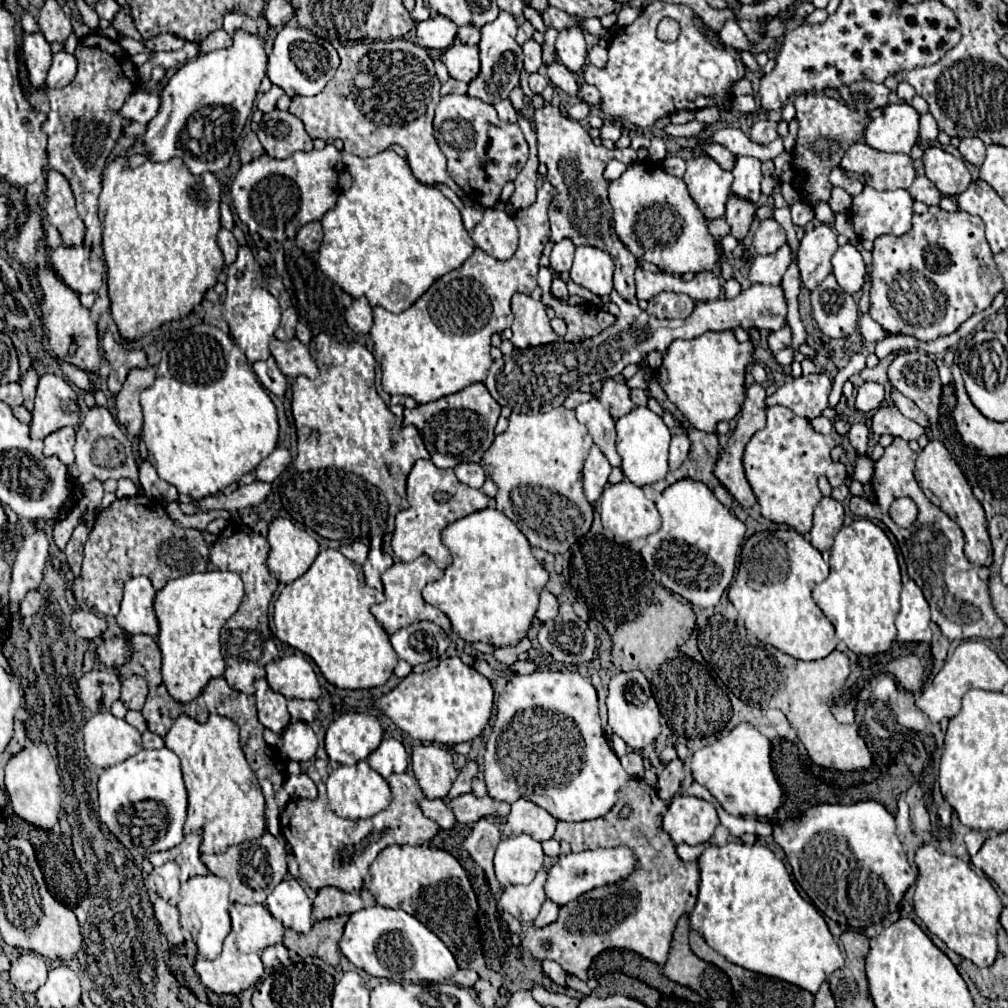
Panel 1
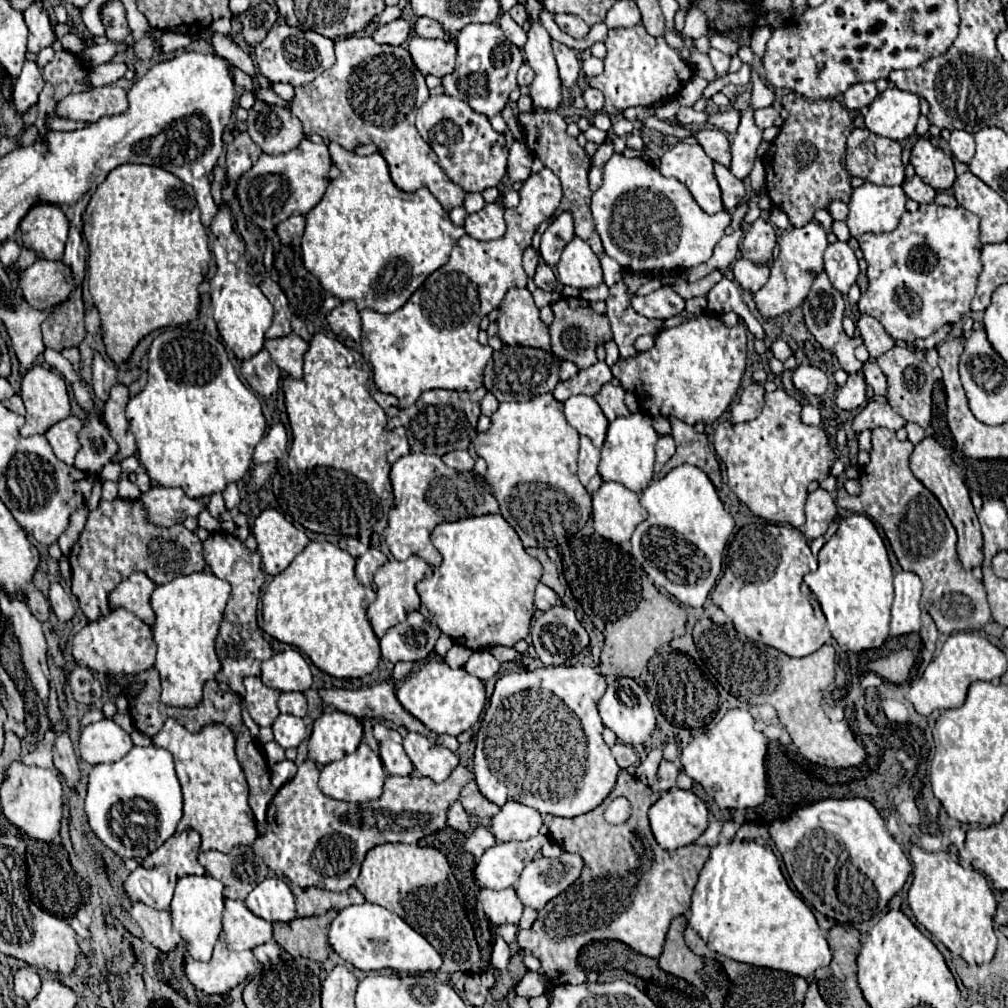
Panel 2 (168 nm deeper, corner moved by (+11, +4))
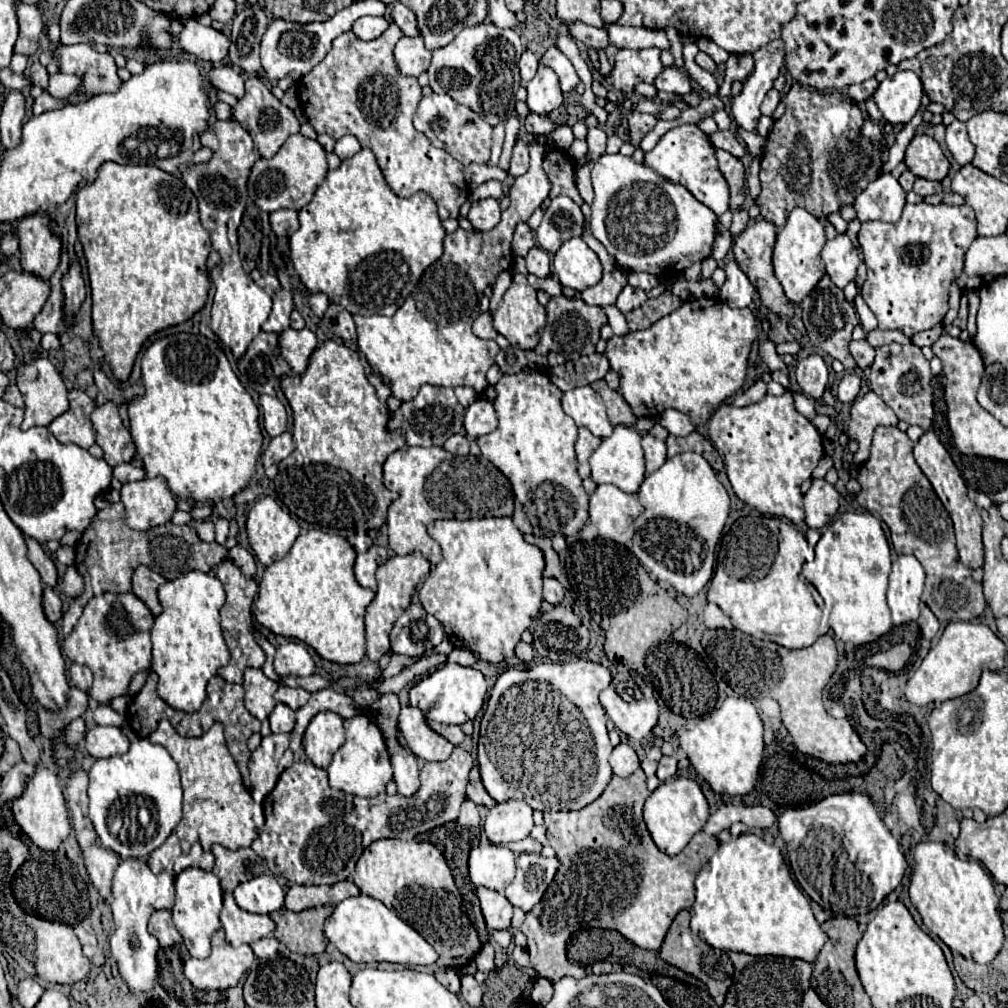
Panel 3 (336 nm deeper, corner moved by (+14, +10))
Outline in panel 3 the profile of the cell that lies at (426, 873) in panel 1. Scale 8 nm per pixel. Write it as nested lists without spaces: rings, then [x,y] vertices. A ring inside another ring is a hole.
[[[380,839],[374,841],[356,863],[354,883],[364,895],[382,901],[388,909],[396,911],[410,927],[414,927],[438,953],[438,961],[426,971],[434,973],[438,967],[464,969],[476,957],[482,943],[462,911],[462,897],[454,877],[446,865],[444,855],[432,843]]]

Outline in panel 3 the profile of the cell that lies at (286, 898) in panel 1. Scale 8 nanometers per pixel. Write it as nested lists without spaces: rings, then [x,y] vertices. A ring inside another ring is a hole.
[[[272,873],[254,877],[234,889],[236,903],[250,913],[272,913],[284,907],[284,889]]]

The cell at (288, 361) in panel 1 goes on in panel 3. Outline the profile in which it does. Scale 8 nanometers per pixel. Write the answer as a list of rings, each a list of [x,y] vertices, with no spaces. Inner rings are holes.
[[[286,329],[280,333],[278,345],[280,345],[280,355],[286,359],[290,369],[294,373],[302,373],[308,365],[308,357],[318,347],[318,339],[310,329],[302,331]]]

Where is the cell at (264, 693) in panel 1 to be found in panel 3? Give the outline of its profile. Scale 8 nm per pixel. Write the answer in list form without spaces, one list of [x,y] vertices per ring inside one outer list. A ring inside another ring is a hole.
[[[246,669],[244,671],[244,691],[246,691],[244,705],[250,711],[250,715],[264,721],[276,705],[274,701],[276,689],[278,689],[278,683],[270,681],[262,673],[262,669]]]

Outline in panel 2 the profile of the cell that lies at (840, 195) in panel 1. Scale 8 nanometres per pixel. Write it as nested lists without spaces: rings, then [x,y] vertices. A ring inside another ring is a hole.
[[[833,201],[833,205],[829,207],[829,213],[831,213],[831,217],[835,221],[845,221],[847,215],[849,215],[849,209],[847,209],[847,205],[843,201]]]

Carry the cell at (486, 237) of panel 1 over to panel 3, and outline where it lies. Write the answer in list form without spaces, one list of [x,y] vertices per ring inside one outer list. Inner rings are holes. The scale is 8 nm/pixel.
[[[492,197],[474,201],[470,211],[468,211],[468,221],[478,231],[490,231],[490,229],[494,229],[498,225],[498,219],[500,219],[500,205]]]

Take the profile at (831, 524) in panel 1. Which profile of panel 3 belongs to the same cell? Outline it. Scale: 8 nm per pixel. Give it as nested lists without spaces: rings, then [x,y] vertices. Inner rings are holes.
[[[812,479],[812,487],[804,495],[804,509],[810,529],[826,527],[838,511],[838,491],[824,479]]]

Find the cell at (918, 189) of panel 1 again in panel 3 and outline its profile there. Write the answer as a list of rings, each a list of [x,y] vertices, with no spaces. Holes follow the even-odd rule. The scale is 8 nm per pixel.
[[[916,179],[914,181],[914,189],[912,189],[916,195],[920,195],[920,197],[928,197],[928,195],[932,195],[932,193],[938,193],[938,191],[942,191],[942,183],[938,183],[938,181],[930,181],[930,179]]]

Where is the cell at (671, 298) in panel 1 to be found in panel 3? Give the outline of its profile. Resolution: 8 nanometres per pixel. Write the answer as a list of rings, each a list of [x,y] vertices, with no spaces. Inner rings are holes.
[[[626,285],[626,287],[622,289],[618,301],[616,301],[616,307],[618,307],[622,313],[626,313],[626,311],[630,311],[630,309],[638,309],[644,301],[648,301],[648,295],[646,295],[642,289],[636,289],[636,287]]]

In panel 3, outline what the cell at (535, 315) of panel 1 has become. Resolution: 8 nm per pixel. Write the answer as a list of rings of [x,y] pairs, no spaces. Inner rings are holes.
[[[516,273],[512,277],[512,285],[504,293],[504,297],[498,303],[498,309],[494,313],[494,329],[500,335],[504,335],[510,341],[510,345],[516,345],[520,349],[534,349],[540,343],[540,335],[542,335],[544,325],[546,325],[546,311],[538,303],[534,287],[528,285],[524,275]]]

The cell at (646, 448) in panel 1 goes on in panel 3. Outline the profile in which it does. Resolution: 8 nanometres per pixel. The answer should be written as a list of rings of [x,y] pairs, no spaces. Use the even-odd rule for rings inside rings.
[[[636,419],[636,423],[632,423],[630,427],[626,425],[616,425],[612,435],[602,439],[602,445],[592,453],[590,457],[590,467],[592,467],[592,479],[600,485],[600,483],[612,483],[618,489],[622,489],[624,493],[636,493],[644,481],[644,449],[642,449],[642,437],[650,433],[650,429],[654,427],[652,419]]]

